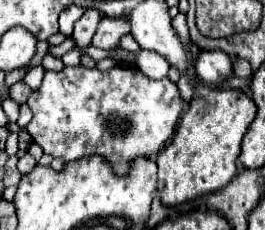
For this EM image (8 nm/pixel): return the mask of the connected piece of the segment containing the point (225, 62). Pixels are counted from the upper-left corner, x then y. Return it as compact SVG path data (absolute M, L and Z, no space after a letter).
M202 50L196 58L196 76L206 84L220 84L232 74L232 58L226 52Z

